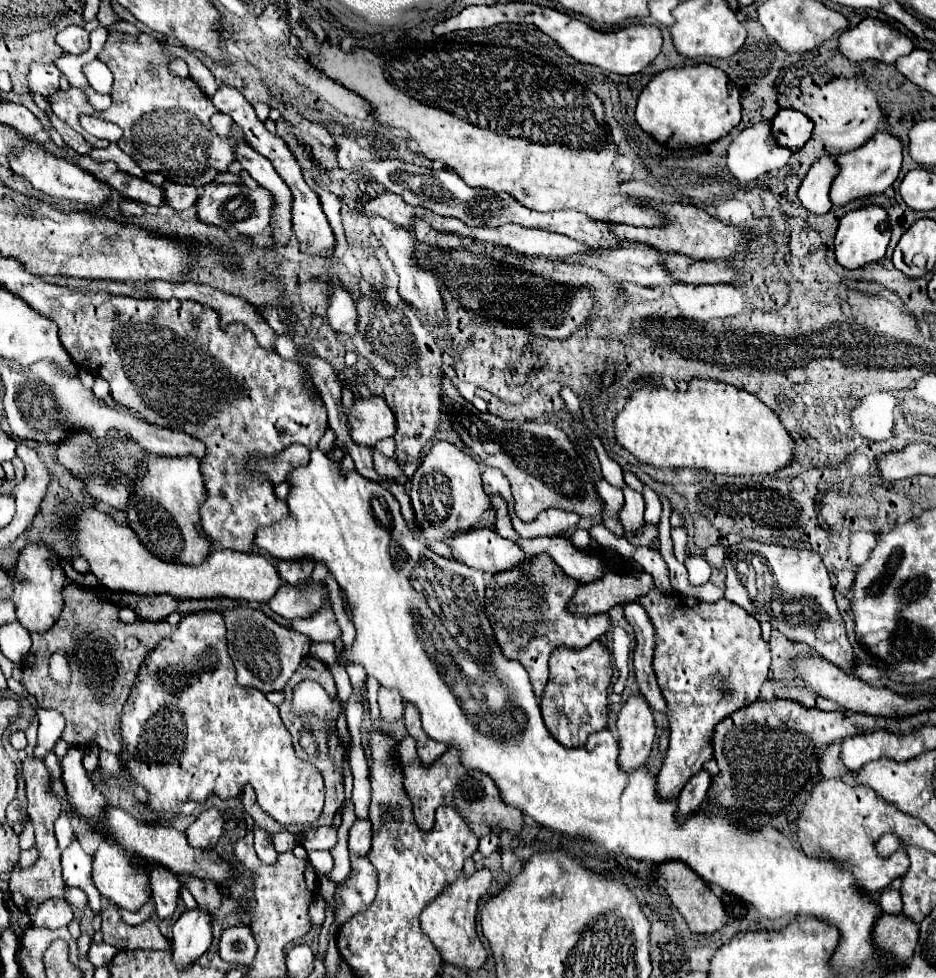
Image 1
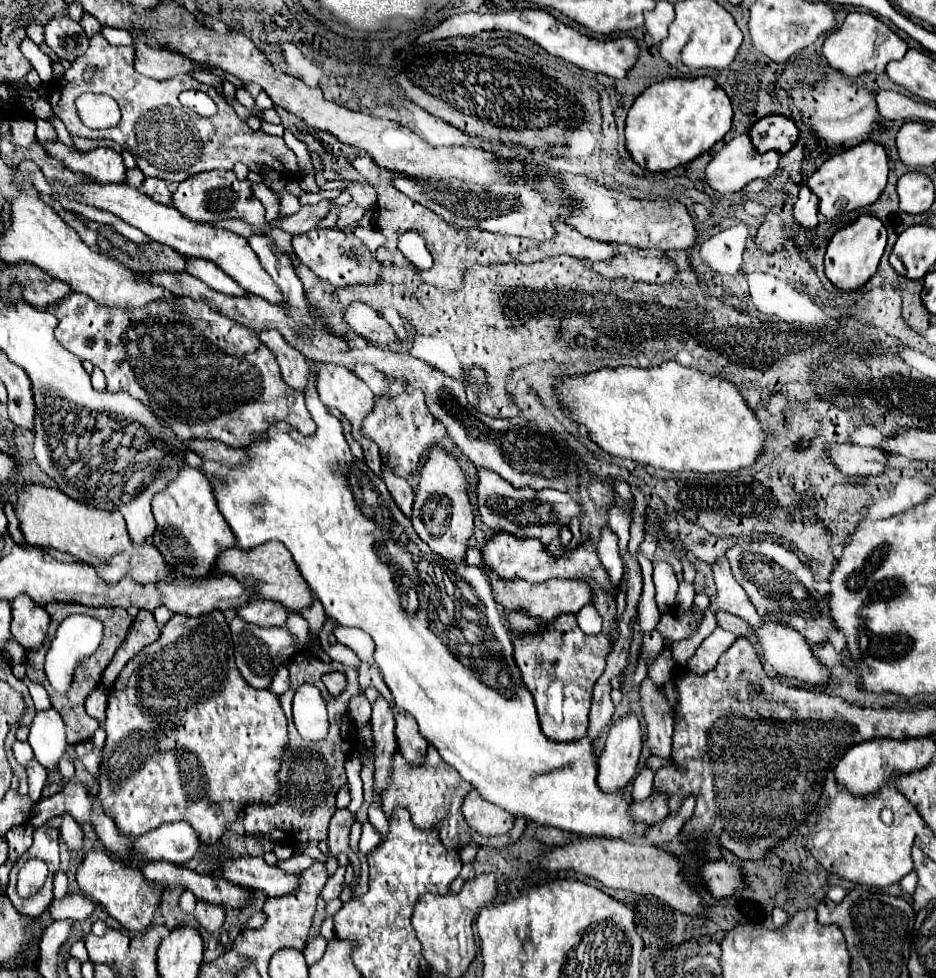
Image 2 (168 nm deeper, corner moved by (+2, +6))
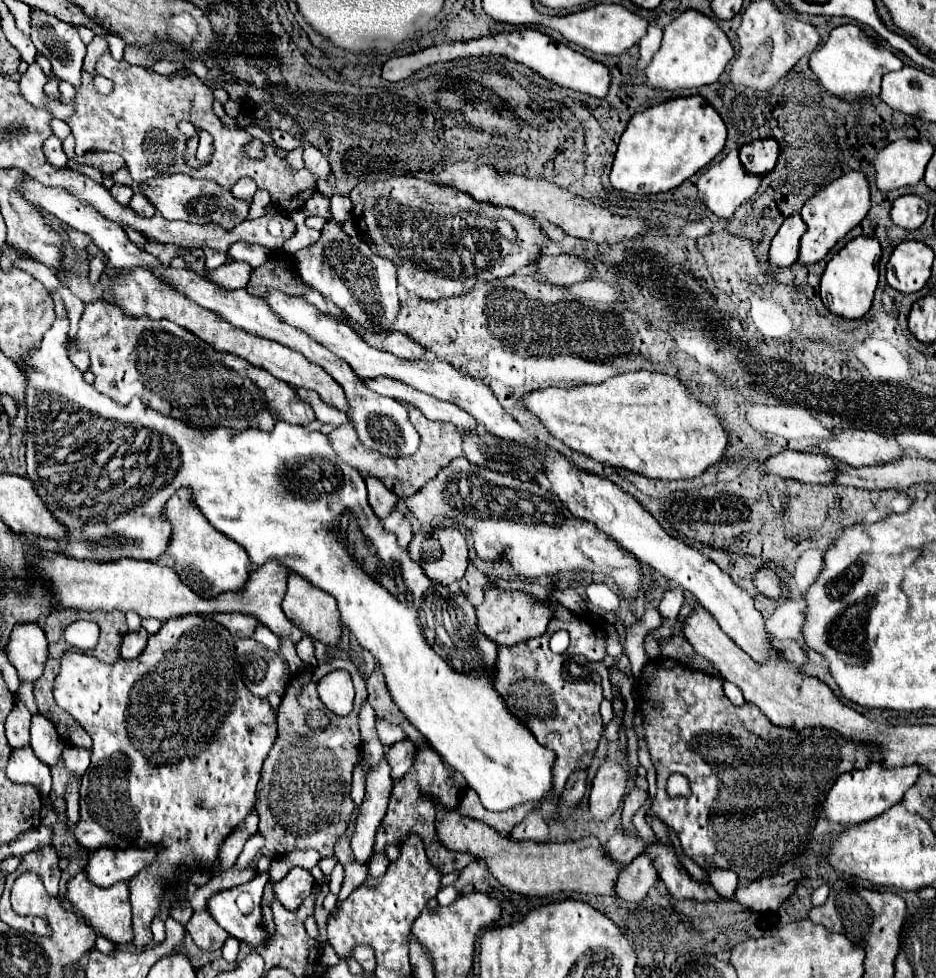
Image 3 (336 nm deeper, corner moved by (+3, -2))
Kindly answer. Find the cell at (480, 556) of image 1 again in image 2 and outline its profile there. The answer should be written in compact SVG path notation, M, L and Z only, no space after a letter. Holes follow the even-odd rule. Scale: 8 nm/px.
M497 532L497 534L493 534L491 538L487 538L483 542L481 556L483 556L483 564L487 568L491 568L499 578L509 580L509 582L525 580L529 584L543 584L543 582L547 582L551 578L569 578L569 580L573 580L573 578L593 578L611 596L619 594L619 586L615 586L611 582L611 576L603 568L599 556L597 556L597 548L595 548L595 544L591 540L579 544L577 548L573 548L571 552L567 552L563 556L553 556L543 542L521 540L521 538L515 538L513 534Z

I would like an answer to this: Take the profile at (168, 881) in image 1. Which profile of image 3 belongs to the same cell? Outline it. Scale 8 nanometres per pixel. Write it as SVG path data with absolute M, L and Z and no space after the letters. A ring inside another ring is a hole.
M264 872L258 874L252 882L224 890L220 894L214 894L208 902L208 910L212 914L212 918L234 938L238 938L240 942L246 942L248 946L264 946L270 940L268 930L264 930L262 926L262 914L260 914L260 896L262 896L262 888L269 880L269 873Z

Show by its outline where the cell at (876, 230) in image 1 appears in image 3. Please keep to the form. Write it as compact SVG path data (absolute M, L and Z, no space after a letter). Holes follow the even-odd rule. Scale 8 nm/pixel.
M858 236L850 240L826 266L820 282L820 298L830 314L840 316L844 320L862 318L874 300L874 290L878 286L878 260L880 260L880 244L876 238Z

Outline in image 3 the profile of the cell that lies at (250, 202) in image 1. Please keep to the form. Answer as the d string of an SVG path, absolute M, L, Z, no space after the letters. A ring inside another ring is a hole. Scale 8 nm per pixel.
M186 174L150 178L140 184L140 192L148 198L148 202L152 202L152 206L166 220L184 220L184 222L194 222L194 224L218 222L224 230L232 230L234 226L244 222L250 208L250 200L238 200L230 194L230 190L216 186L216 182L198 180Z

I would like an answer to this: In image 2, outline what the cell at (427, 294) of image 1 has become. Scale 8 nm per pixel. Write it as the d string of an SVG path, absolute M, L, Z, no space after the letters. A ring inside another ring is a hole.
M407 230L403 234L399 234L399 242L397 242L399 250L403 252L403 256L417 268L417 270L429 270L433 266L433 258L425 246L423 236L417 230Z

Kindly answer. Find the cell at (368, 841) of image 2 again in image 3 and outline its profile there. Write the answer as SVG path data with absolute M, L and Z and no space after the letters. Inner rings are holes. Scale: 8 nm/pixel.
M374 854L374 856L370 858L370 864L368 864L368 866L370 866L370 876L374 876L374 878L384 876L388 864L390 864L390 860L388 860L384 854Z

